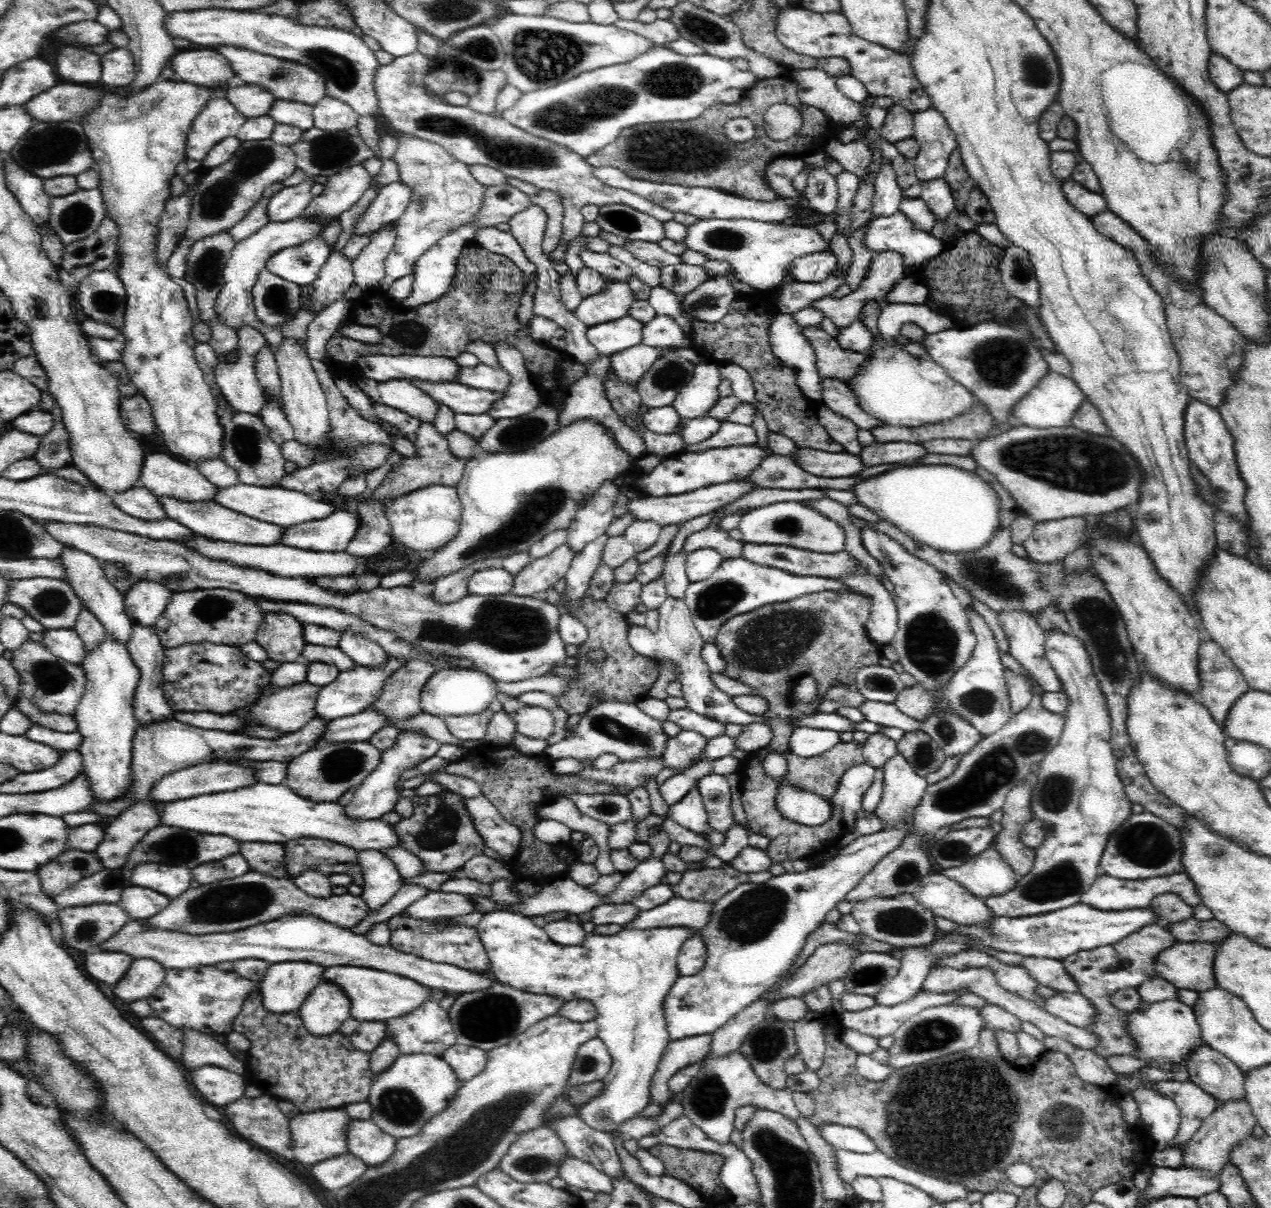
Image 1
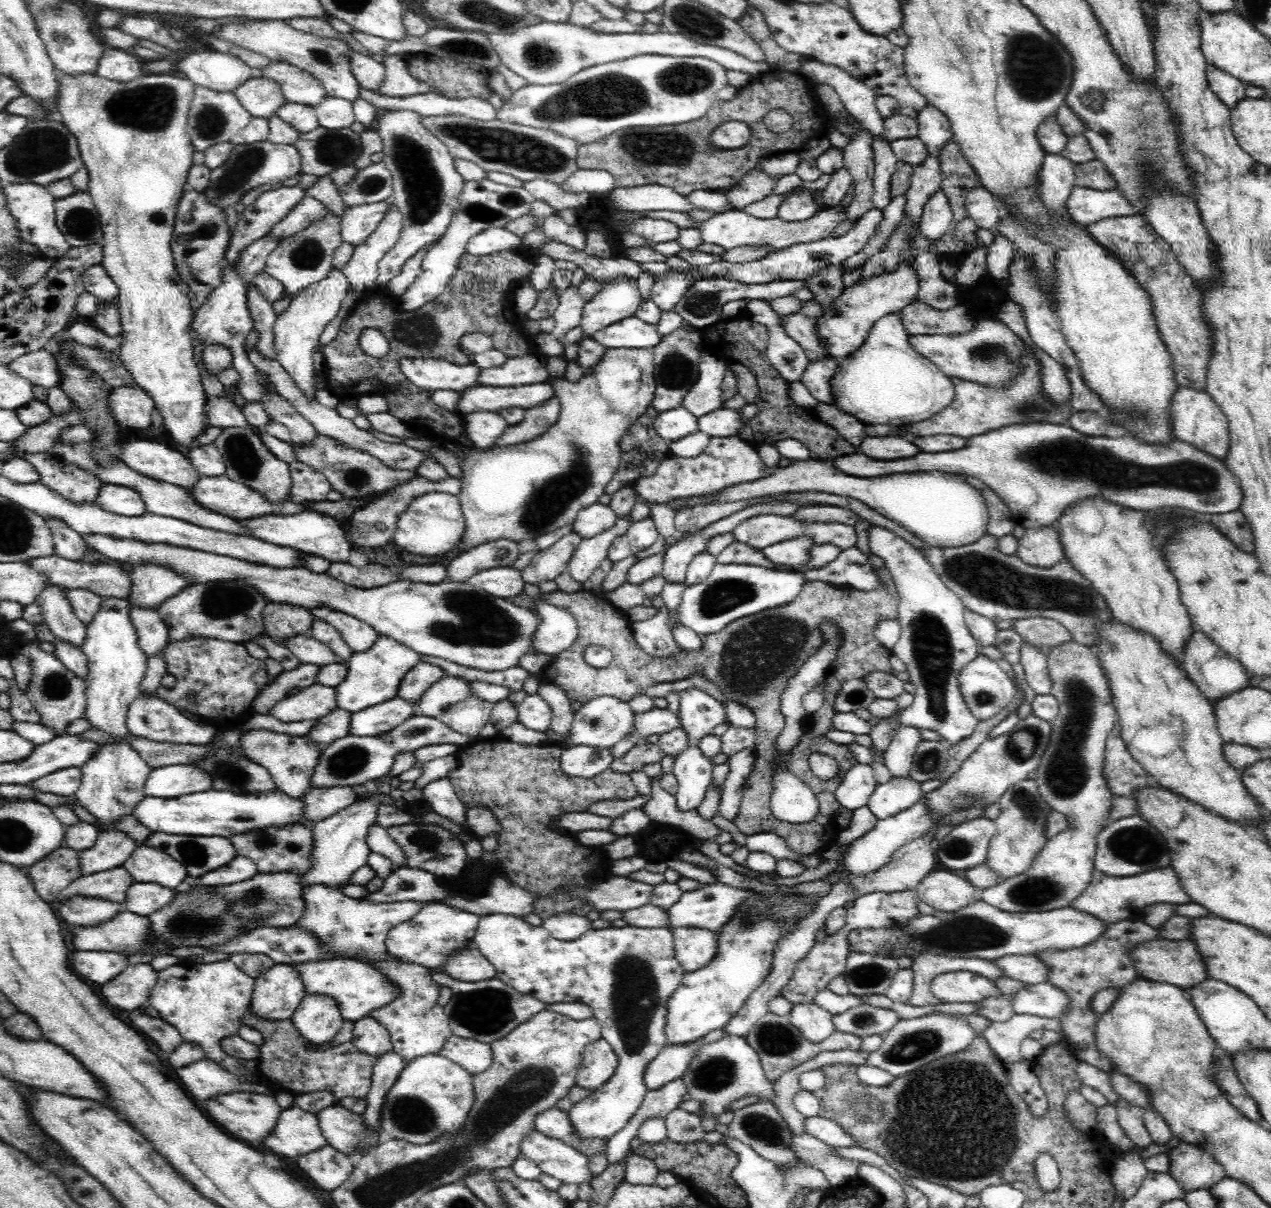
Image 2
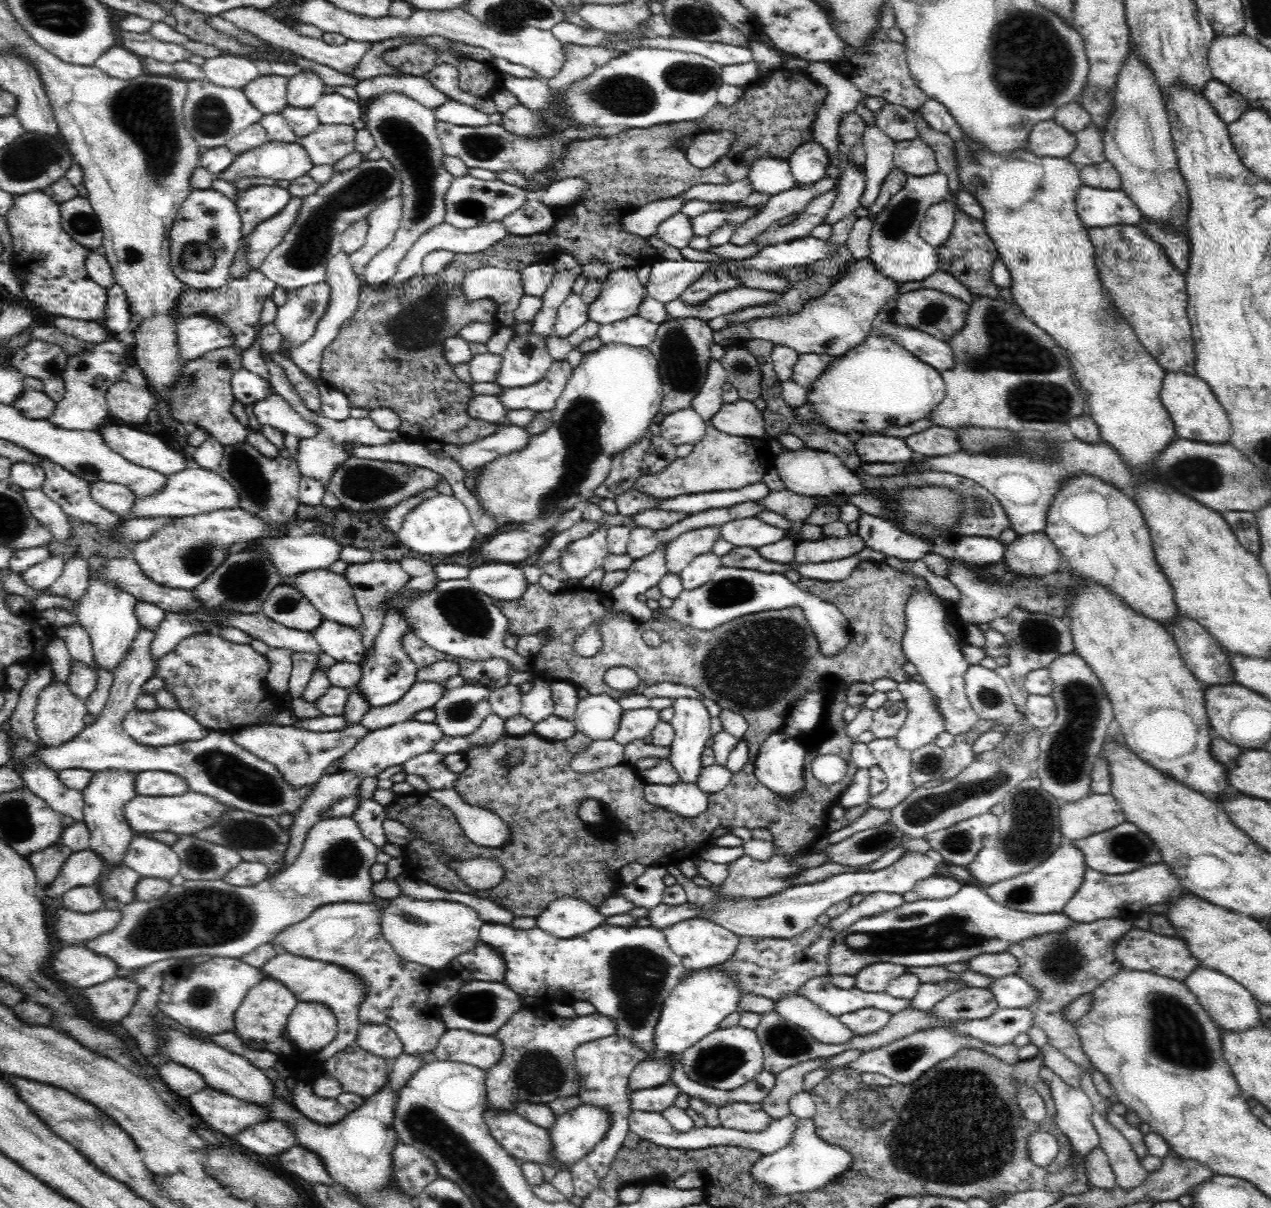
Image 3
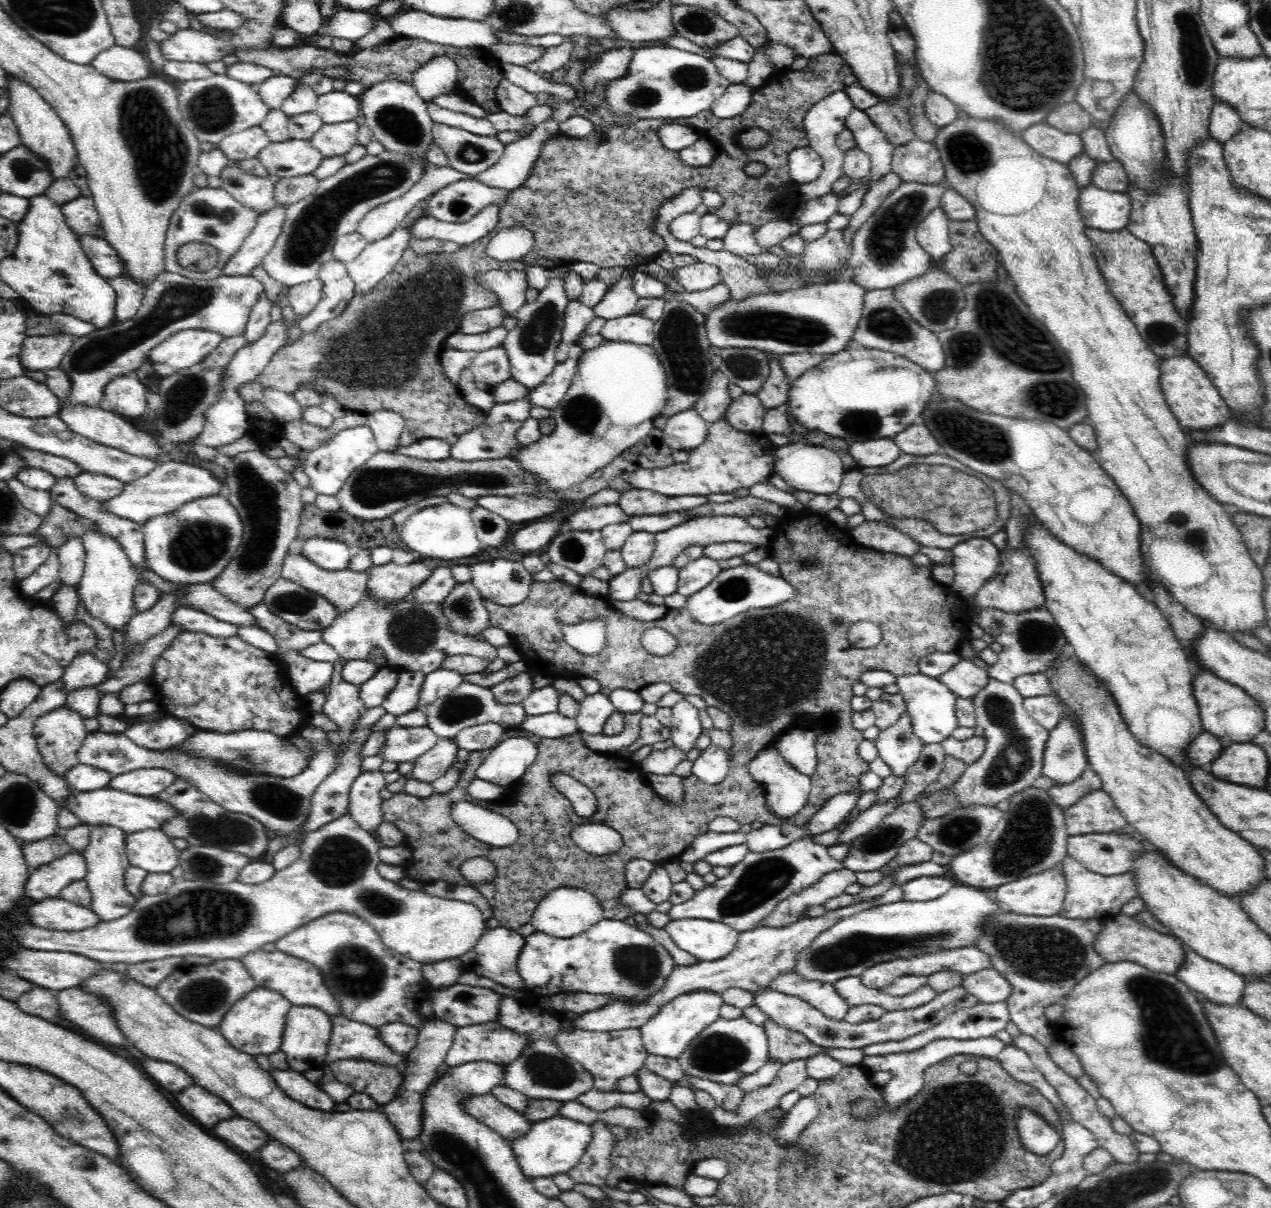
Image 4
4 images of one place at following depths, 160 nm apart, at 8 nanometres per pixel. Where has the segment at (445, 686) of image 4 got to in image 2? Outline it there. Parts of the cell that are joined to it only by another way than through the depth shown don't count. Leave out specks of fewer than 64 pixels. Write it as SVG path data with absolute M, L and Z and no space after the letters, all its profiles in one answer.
M394 697L350 714L348 734L361 737L377 736L396 728L415 713L416 704Z

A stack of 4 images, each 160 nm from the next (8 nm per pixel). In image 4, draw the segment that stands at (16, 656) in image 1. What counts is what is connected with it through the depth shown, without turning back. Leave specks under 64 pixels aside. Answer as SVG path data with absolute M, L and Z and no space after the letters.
M64 705L36 718L33 733L44 762L63 775L77 763L76 748L82 744L87 728L80 713Z

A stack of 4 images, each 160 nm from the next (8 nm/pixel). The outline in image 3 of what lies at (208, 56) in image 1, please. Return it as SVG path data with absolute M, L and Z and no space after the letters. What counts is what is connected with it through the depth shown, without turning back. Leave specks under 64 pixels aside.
M236 55L212 56L196 67L206 81L224 88L242 89L260 76L252 59Z

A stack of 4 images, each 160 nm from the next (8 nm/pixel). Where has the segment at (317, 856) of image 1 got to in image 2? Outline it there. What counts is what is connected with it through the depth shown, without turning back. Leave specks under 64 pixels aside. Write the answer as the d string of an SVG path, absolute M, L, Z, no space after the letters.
M286 826L286 828L268 828L258 832L246 832L232 836L230 842L240 856L254 861L258 873L270 874L277 872L294 873L299 878L314 868L314 834L304 826Z

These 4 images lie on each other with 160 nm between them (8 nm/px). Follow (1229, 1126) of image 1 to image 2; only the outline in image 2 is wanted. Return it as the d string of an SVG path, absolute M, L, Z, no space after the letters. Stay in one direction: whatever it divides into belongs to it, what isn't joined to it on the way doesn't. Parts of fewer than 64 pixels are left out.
M1180 1143L1169 1155L1169 1173L1187 1192L1211 1189L1227 1177L1224 1167L1199 1145Z

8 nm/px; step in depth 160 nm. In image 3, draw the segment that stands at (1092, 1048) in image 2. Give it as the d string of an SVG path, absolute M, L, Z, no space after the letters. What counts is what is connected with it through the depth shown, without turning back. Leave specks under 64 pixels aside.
M1112 917L1104 920L1095 920L1091 923L1076 923L1065 933L1052 933L1039 937L1032 937L1008 947L1008 953L1012 954L1018 963L1020 970L1017 974L1039 992L1039 1001L1029 1008L1035 1016L1035 1026L1041 1028L1048 1037L1048 1045L1057 1048L1068 1060L1077 1064L1082 1070L1092 1072L1095 1066L1090 1062L1088 1055L1083 1051L1080 1035L1077 1031L1076 1021L1064 1017L1064 1011L1076 998L1083 994L1093 993L1105 980L1112 978L1117 972L1123 971L1122 963L1116 960L1117 942L1132 930L1132 921L1124 922L1120 917Z

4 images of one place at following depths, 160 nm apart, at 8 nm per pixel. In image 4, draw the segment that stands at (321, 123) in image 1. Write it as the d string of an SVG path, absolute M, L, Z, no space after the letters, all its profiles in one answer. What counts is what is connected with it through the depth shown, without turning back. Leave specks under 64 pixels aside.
M331 91L317 98L316 112L323 124L348 122L360 116L360 97L352 96L346 91Z

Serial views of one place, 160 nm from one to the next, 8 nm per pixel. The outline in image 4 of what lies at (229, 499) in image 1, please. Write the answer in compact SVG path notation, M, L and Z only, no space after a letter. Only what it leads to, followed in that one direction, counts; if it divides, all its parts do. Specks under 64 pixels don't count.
M168 459L157 464L148 476L136 480L134 484L126 484L122 494L101 503L101 505L106 512L111 512L120 518L127 518L142 526L151 518L174 512L191 500L220 495L222 489L222 482L216 480L208 470Z

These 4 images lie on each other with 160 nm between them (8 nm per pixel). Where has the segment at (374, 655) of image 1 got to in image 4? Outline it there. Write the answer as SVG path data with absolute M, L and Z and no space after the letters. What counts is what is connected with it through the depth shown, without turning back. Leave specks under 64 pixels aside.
M302 553L290 554L284 557L282 563L282 577L300 585L312 593L326 597L336 607L336 614L344 614L347 610L356 606L362 597L366 595L366 573L352 572L348 569L328 571L308 561Z

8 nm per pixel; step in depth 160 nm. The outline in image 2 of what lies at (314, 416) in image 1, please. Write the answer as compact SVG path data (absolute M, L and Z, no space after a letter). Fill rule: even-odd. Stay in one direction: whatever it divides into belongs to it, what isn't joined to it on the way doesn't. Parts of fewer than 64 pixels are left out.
M332 267L326 278L308 285L292 296L289 308L274 323L274 350L276 360L284 371L293 378L294 384L305 398L316 400L316 379L321 376L314 369L314 352L325 326L338 314L341 302L351 290L350 281L340 268ZM294 464L291 465L290 472L292 478L289 498L294 502L320 502L326 500L332 491L328 479L312 467Z

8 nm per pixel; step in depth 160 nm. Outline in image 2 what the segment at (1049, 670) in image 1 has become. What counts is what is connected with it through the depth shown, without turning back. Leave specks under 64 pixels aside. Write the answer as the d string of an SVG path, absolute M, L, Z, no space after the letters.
M1021 638L1020 664L1024 669L1025 678L1037 695L1050 694L1053 682L1047 665L1047 654L1040 652L1035 646L1024 642Z

